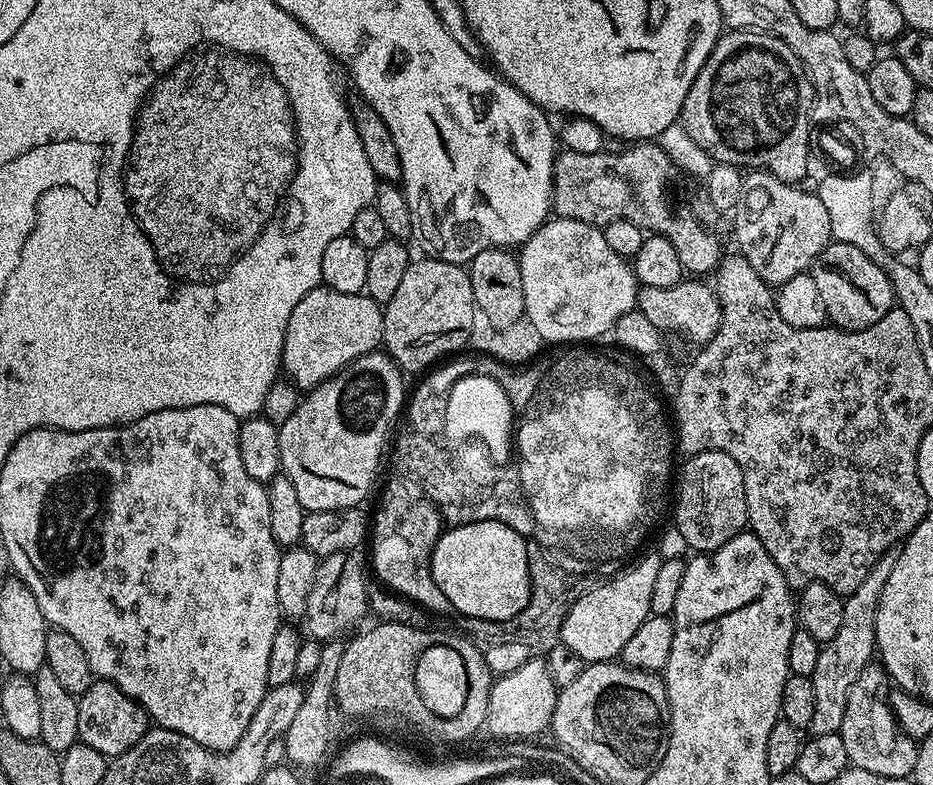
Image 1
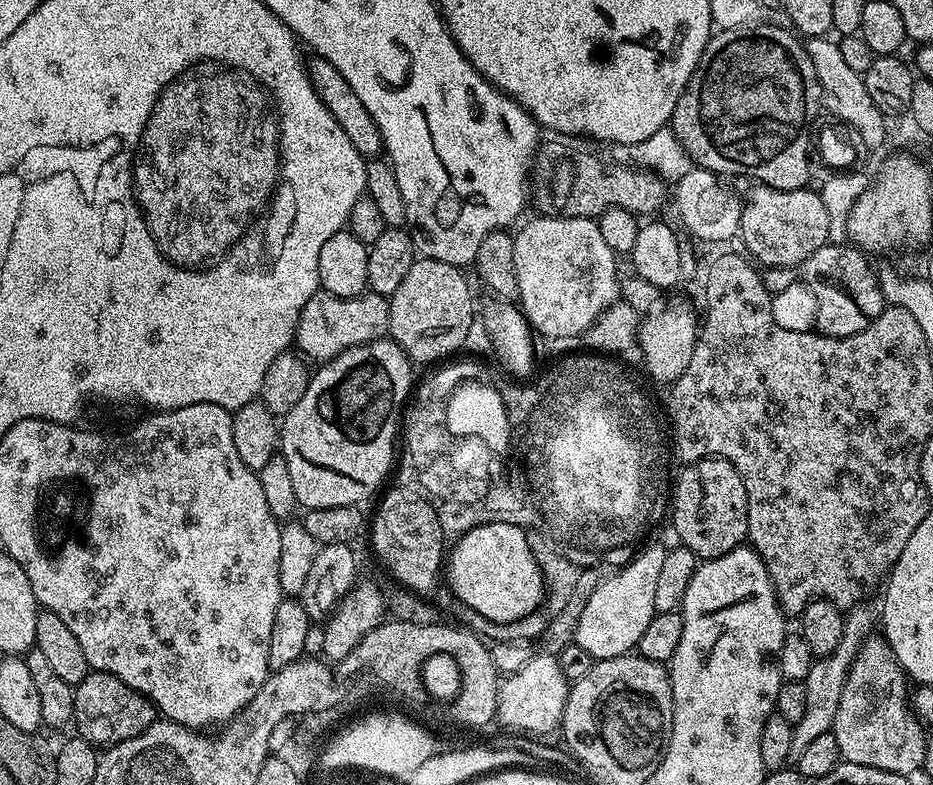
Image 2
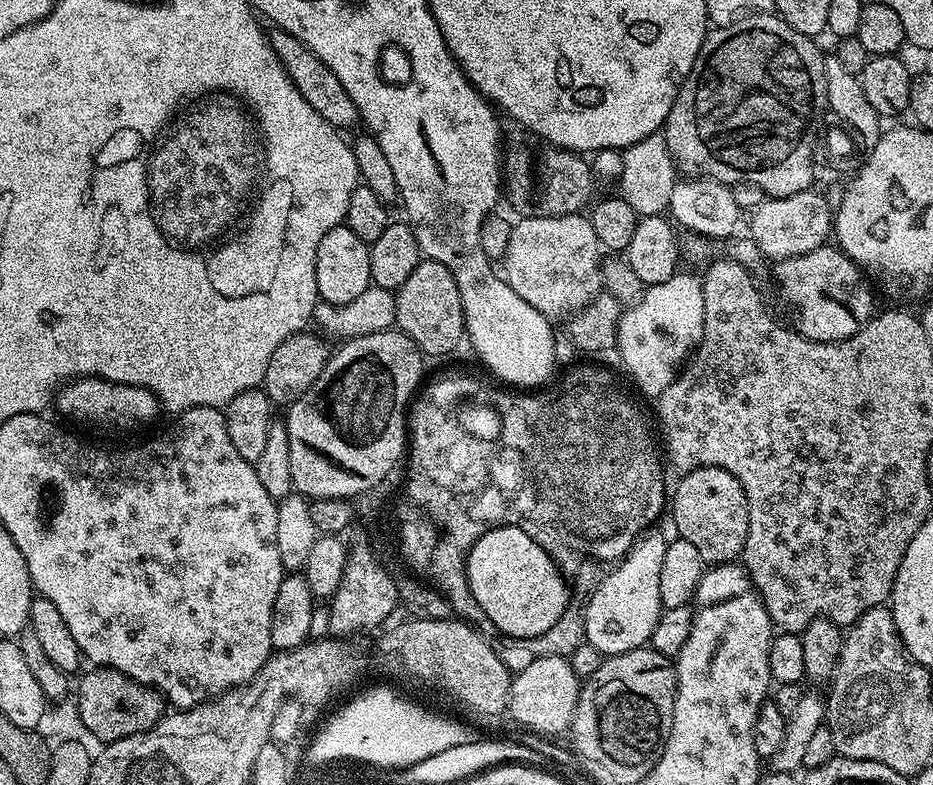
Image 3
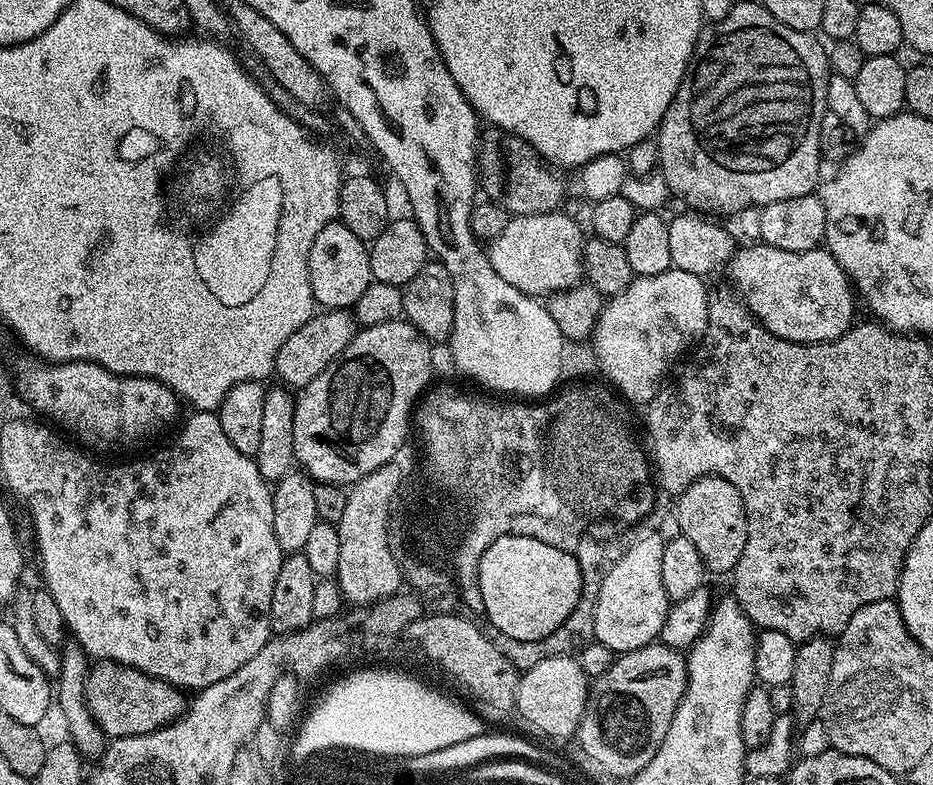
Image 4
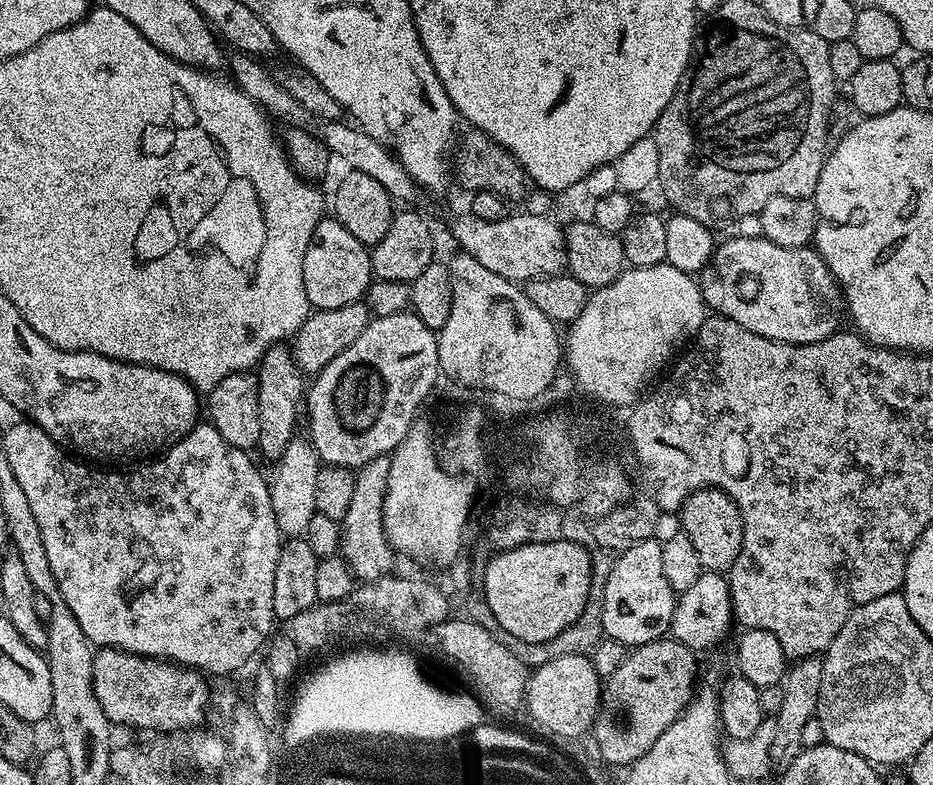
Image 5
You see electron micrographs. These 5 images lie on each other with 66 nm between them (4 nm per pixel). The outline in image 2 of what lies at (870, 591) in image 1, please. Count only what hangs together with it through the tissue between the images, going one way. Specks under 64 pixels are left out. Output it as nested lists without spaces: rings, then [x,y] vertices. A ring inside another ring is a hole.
[[[857,606],[845,615],[842,638],[838,641],[838,646],[829,656],[813,659],[810,674],[802,681],[806,686],[806,711],[802,714],[802,722],[794,725],[793,757],[800,756],[802,750],[806,750],[806,746],[810,746],[810,742],[814,742],[814,738],[819,738],[821,734],[831,732],[834,726],[834,714],[838,714],[838,698],[842,696],[842,686],[846,682],[850,666],[864,641],[874,632],[874,628],[872,628],[874,612],[864,607]]]

